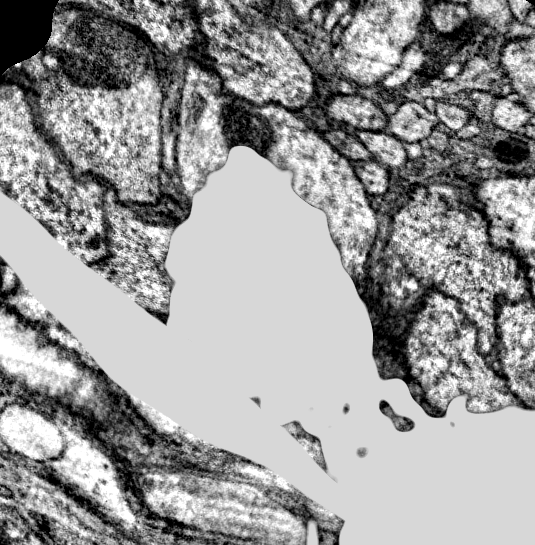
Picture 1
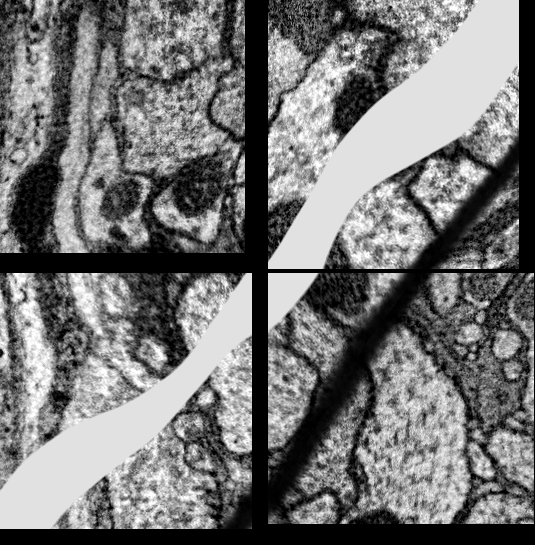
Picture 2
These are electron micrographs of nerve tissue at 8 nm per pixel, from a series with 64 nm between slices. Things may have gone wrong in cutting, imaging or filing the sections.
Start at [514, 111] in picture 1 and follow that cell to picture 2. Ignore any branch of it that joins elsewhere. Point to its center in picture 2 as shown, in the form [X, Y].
[507, 343]

